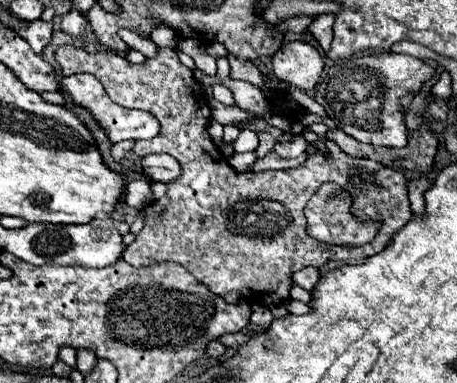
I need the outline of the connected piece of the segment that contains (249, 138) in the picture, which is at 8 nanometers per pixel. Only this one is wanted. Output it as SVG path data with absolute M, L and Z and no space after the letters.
M244 129L238 139L232 143L234 153L242 153L242 151L254 151L258 147L258 135L250 129Z

